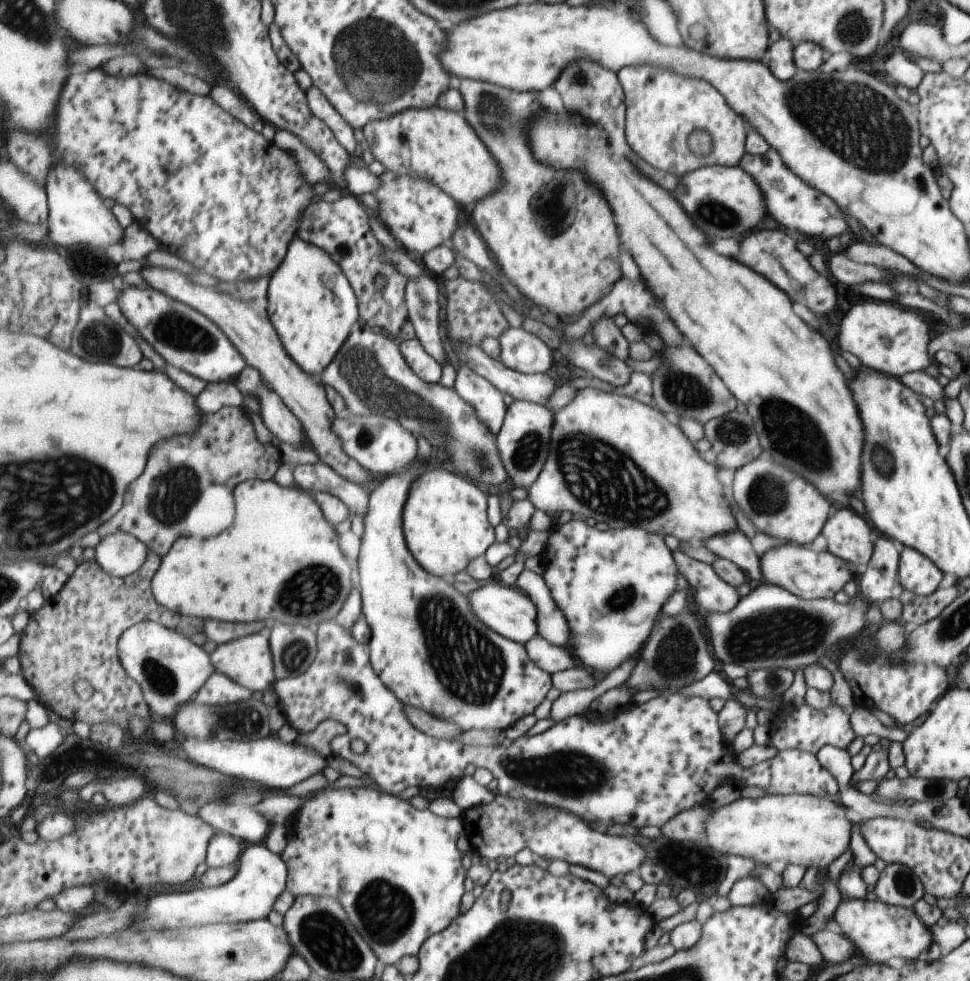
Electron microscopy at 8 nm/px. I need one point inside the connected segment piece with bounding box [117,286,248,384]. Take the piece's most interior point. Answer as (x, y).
(187, 339)

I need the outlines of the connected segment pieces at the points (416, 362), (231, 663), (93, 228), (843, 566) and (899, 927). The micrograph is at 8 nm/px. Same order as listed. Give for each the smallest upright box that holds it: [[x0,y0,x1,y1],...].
[[400,338,444,383],[211,633,277,692],[45,166,125,246],[759,542,851,599],[831,899,933,964]]

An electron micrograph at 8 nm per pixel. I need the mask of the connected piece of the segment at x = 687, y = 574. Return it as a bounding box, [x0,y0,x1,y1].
[673,552,738,613]

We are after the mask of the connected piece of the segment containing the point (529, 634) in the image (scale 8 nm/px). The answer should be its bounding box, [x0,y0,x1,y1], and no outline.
[467,582,539,645]

